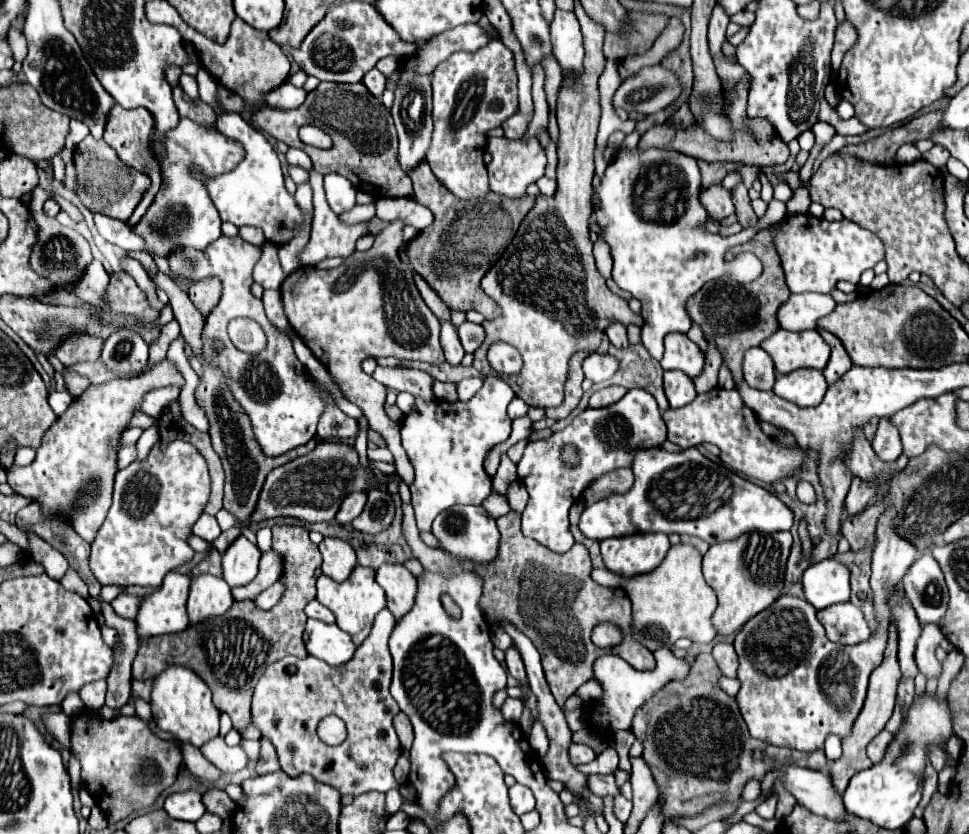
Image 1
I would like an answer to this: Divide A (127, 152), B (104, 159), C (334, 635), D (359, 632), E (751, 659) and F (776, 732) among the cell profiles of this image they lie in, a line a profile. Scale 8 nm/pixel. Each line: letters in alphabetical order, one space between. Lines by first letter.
A
B
C
D
E F

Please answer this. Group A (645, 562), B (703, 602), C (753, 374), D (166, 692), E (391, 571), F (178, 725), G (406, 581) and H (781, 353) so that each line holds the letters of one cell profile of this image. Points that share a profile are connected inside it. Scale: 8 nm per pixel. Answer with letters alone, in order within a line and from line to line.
A
B
C
D F
E G
H

